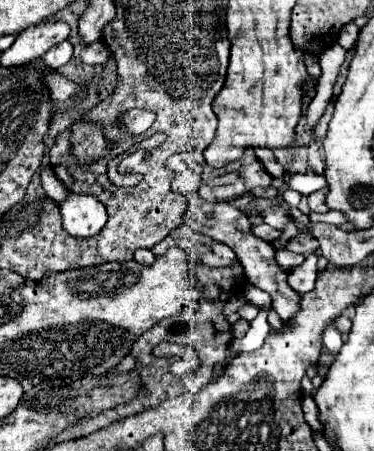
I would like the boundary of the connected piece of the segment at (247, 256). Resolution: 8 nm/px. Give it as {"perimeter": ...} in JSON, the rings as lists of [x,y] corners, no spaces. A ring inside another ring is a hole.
{"perimeter":[[[215,204],[213,210],[215,210],[213,216],[205,222],[207,226],[211,226],[211,238],[227,244],[229,248],[233,248],[233,252],[237,254],[239,262],[245,268],[245,276],[247,276],[249,284],[265,290],[271,296],[273,310],[281,316],[281,322],[287,324],[287,320],[291,320],[291,316],[295,316],[295,312],[299,312],[301,296],[287,284],[287,272],[277,264],[273,246],[269,242],[263,242],[261,238],[255,238],[251,234],[251,224],[249,224],[247,216],[241,216],[241,212],[235,206]]]}

